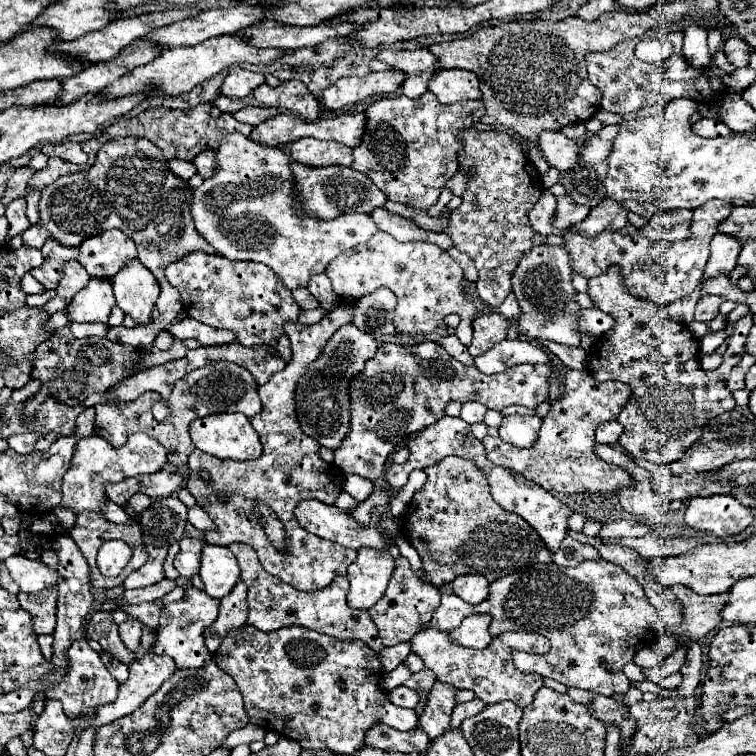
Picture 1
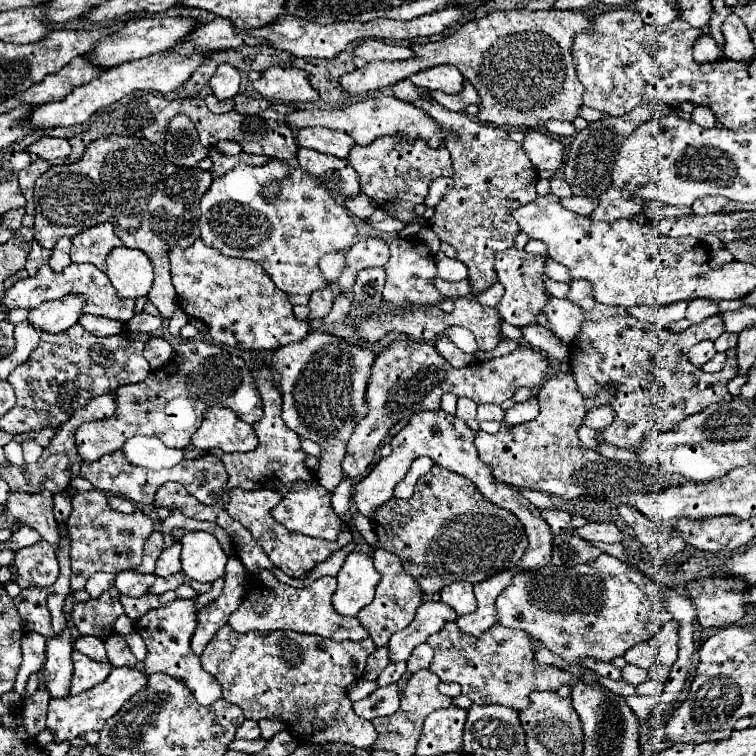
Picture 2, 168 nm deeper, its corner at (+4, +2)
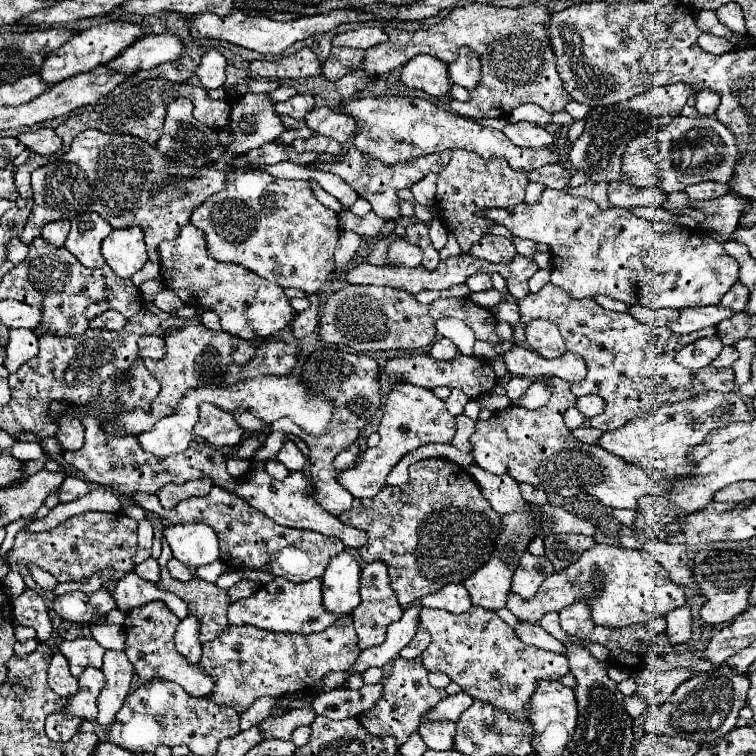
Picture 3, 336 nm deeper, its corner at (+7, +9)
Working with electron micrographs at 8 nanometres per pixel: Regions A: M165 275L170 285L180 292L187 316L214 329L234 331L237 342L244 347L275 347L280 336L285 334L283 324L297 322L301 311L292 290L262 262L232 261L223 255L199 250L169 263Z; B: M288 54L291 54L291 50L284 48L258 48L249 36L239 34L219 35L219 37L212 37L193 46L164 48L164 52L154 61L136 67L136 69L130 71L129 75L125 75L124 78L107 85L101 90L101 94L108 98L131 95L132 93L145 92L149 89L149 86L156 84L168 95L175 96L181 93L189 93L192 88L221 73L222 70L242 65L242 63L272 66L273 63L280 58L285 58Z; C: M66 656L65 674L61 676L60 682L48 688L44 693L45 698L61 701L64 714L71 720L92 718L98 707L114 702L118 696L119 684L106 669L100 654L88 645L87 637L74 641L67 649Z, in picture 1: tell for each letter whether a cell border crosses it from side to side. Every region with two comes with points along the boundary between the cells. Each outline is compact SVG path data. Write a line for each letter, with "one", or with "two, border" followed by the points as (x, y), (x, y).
A: one
B: one
C: one

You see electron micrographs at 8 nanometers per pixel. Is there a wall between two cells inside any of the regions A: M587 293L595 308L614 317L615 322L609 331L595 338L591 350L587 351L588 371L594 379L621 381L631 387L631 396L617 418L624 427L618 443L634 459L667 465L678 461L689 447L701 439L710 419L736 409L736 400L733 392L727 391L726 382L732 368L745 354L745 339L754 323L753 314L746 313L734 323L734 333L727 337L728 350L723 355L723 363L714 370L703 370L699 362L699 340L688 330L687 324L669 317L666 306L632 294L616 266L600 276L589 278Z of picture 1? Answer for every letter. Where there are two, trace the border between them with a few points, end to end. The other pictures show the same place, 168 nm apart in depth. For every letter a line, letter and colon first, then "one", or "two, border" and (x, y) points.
A: one

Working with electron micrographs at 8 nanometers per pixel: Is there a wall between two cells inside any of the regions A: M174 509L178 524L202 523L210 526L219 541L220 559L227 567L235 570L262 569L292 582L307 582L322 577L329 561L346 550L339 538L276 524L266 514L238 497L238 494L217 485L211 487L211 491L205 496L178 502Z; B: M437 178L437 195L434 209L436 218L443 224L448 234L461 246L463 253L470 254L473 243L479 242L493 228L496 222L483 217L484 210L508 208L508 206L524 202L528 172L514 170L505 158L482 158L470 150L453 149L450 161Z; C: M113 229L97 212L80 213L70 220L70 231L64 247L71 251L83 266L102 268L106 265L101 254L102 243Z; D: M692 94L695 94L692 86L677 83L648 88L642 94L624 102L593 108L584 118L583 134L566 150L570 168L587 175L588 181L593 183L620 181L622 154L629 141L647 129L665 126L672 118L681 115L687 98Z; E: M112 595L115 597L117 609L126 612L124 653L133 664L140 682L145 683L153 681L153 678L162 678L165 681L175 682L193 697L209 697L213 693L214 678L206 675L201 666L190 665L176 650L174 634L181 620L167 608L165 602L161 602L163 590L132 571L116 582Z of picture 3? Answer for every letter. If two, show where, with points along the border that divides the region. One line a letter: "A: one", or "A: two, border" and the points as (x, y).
A: one
B: one
C: one
D: one
E: two, border (160, 600), (148, 601), (136, 608), (130, 609), (126, 613)

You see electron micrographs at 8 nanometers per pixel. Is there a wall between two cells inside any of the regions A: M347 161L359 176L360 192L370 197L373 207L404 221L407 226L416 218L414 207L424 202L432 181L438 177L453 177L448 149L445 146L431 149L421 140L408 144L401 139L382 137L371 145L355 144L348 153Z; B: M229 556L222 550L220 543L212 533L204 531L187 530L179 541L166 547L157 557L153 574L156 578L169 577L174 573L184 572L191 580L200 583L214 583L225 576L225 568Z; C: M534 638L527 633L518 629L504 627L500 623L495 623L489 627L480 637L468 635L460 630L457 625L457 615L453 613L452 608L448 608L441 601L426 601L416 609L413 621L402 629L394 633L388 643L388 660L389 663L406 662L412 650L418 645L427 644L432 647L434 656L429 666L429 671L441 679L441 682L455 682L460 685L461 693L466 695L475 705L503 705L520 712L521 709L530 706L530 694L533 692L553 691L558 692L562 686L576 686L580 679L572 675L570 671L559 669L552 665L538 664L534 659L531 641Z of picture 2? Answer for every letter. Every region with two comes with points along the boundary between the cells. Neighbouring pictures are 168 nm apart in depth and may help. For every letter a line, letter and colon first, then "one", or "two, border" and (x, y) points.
A: one
B: two, border (179, 541), (180, 556), (181, 571)
C: two, border (456, 621), (448, 620), (427, 639), (427, 643)

